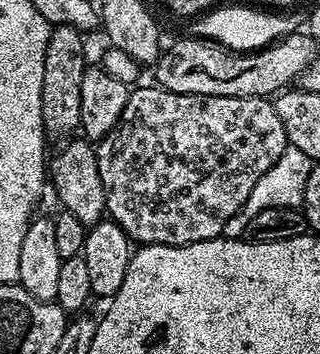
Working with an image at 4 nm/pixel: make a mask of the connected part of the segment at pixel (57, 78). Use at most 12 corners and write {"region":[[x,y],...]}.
{"region":[[57,26],[42,72],[49,139],[66,140],[81,120],[85,35]]}

